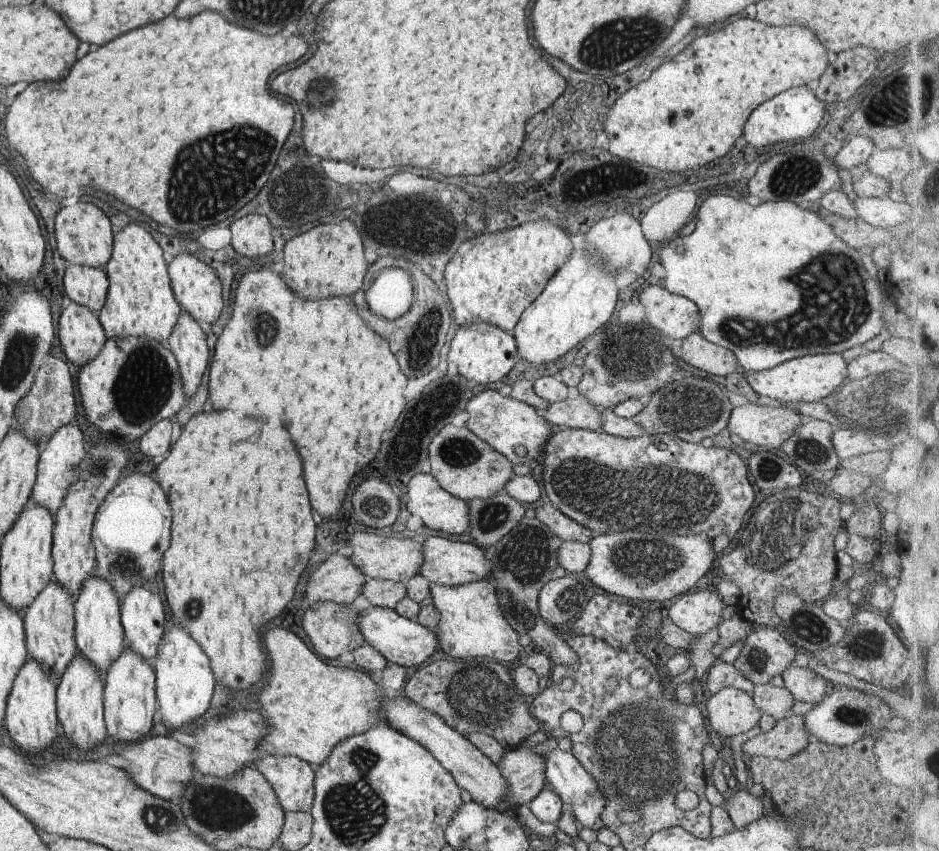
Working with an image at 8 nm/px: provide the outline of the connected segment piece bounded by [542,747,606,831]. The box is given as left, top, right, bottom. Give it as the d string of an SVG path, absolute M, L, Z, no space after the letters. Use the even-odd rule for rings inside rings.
M557 747L542 756L547 786L559 795L562 804L571 808L575 820L583 827L598 831L603 826L601 814L606 804L605 796L598 790L597 781L581 766L574 755L562 752Z

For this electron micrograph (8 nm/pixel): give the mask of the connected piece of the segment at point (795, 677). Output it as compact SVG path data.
M789 665L781 674L784 685L799 702L820 703L827 692L826 680L808 667Z

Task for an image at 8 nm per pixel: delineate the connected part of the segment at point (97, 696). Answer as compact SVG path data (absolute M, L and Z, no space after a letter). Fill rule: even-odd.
M76 654L59 678L58 690L55 691L55 704L58 704L59 726L63 728L63 736L79 751L96 750L96 747L105 740L106 728L102 715L102 688L103 678L91 663L88 663L79 654Z

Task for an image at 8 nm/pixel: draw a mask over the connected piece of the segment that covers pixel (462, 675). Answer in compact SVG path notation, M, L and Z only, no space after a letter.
M453 659L426 660L417 670L411 671L403 685L405 697L425 711L438 715L449 728L456 730L467 738L468 735L479 733L495 739L504 750L516 749L521 742L540 730L541 726L531 712L531 701L527 695L520 694L511 678L507 666L493 659Z

